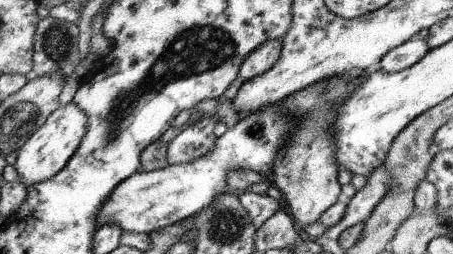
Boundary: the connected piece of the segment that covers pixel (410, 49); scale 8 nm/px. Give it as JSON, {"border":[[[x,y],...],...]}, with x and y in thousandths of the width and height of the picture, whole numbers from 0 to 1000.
{"border":[[[923,142],[909,146],[887,177],[852,205],[839,236],[837,268],[863,291],[892,280],[907,256],[932,240],[949,197],[943,161],[925,154]]]}

